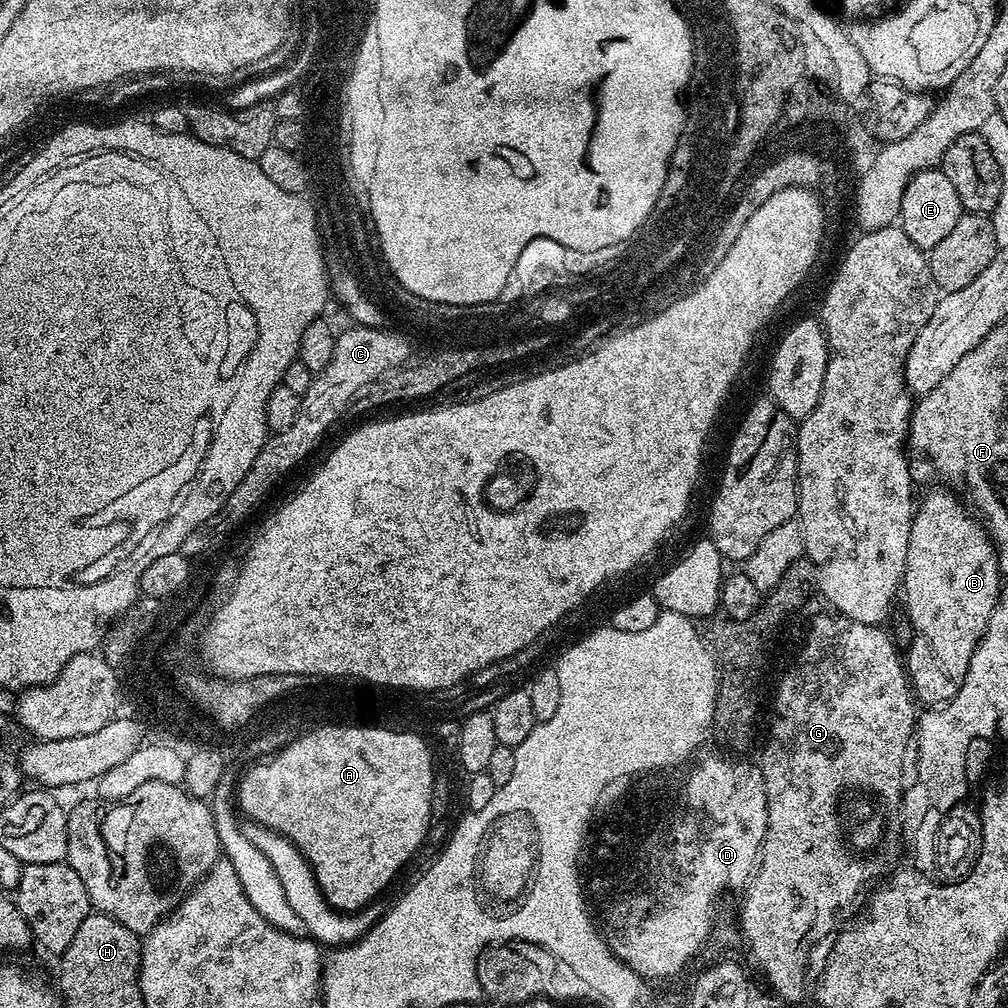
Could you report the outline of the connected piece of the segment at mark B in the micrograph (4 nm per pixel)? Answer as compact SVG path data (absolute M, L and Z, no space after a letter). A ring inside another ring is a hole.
M944 486L937 488L940 489L930 493L921 504L919 501L912 517L902 585L902 604L904 600L908 607L908 620L912 623L906 653L907 674L915 699L921 705L924 703L924 706L939 706L958 694L966 678L970 658L990 622L990 614L994 614L994 606L1002 591L1002 573L996 557L996 545L992 543L987 528L969 511L965 501L960 501L952 493L955 491Z

